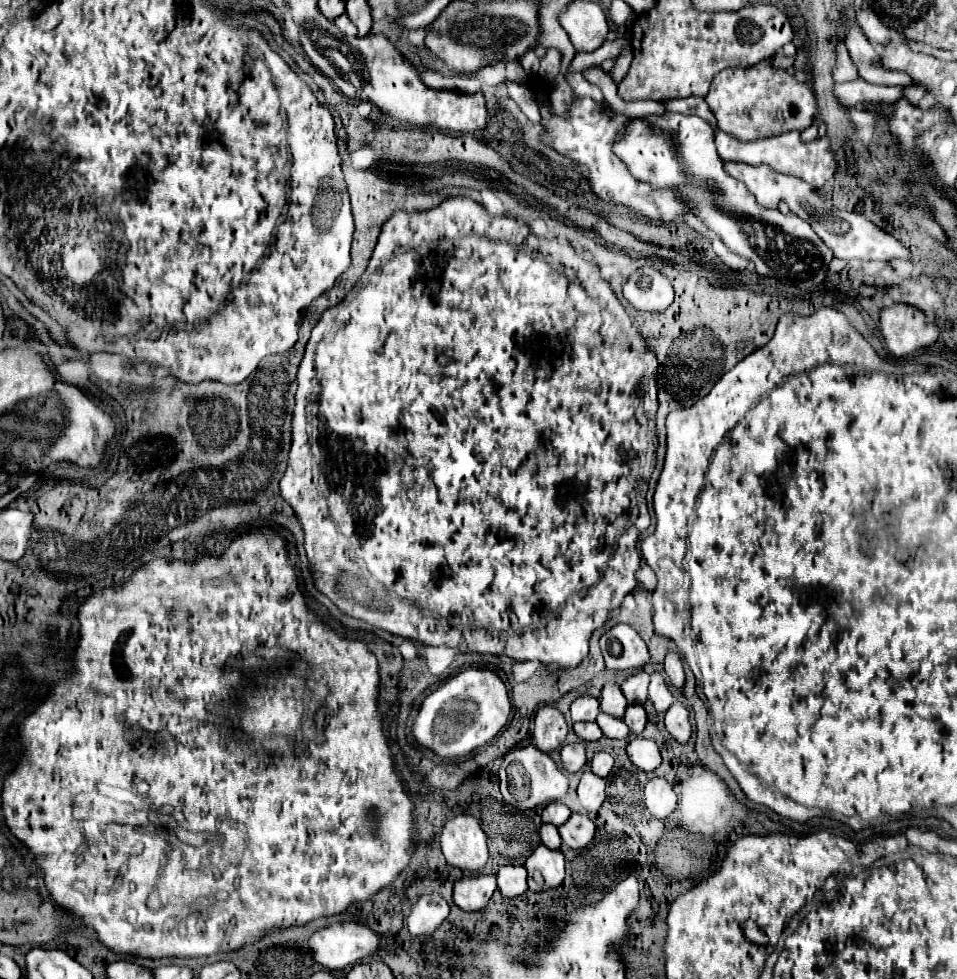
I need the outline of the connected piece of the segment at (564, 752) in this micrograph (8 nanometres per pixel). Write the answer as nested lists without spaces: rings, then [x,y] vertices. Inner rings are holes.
[[[575,743],[575,745],[565,745],[561,749],[561,761],[563,761],[563,767],[565,771],[569,773],[575,773],[575,771],[581,771],[587,757],[585,757],[585,745],[583,743]]]

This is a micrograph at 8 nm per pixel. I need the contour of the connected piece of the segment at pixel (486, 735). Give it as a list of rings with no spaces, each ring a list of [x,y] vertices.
[[[465,669],[423,699],[413,721],[413,739],[441,759],[463,757],[489,743],[509,721],[511,701],[505,681],[489,669]]]

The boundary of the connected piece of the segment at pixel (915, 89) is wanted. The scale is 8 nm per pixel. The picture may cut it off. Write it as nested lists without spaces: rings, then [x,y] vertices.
[[[909,85],[909,87],[905,87],[905,97],[907,97],[911,103],[921,101],[927,93],[929,93],[927,87],[921,87],[921,85]]]

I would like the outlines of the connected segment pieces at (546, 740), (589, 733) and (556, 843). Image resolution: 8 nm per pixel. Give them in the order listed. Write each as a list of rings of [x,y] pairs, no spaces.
[[[549,705],[539,707],[535,713],[535,729],[533,729],[535,745],[541,751],[551,753],[561,747],[565,737],[567,737],[567,723],[563,713]]]
[[[589,721],[573,723],[573,731],[575,731],[575,735],[577,735],[581,741],[599,741],[599,739],[603,737],[599,725],[597,725],[597,723],[589,723]]]
[[[541,825],[541,843],[549,849],[561,849],[561,837],[559,837],[557,827]]]

